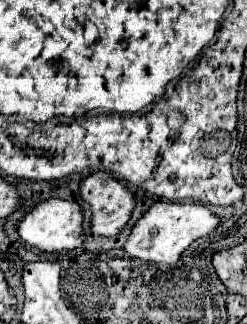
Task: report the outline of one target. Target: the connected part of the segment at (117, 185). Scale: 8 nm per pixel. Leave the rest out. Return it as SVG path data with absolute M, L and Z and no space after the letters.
M93 172L81 182L79 194L93 210L91 232L99 236L117 236L129 222L135 208L135 196L109 172Z

